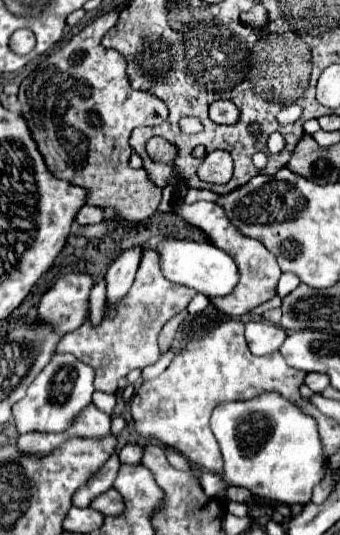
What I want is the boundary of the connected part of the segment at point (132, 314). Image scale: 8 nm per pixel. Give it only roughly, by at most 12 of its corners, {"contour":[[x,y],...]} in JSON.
{"contour":[[143,249],[133,287],[103,323],[67,333],[57,353],[91,365],[115,393],[161,357],[157,335],[195,289],[161,275]]}

